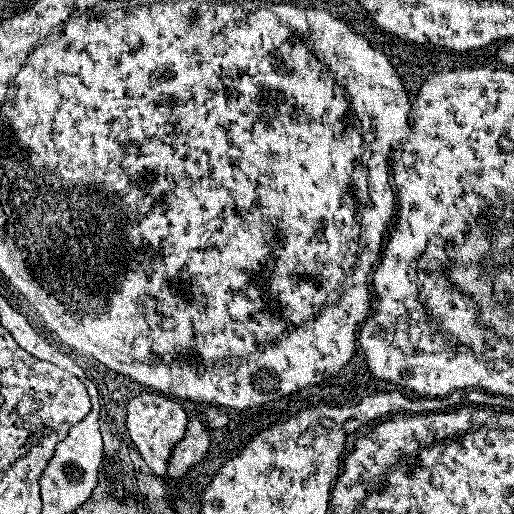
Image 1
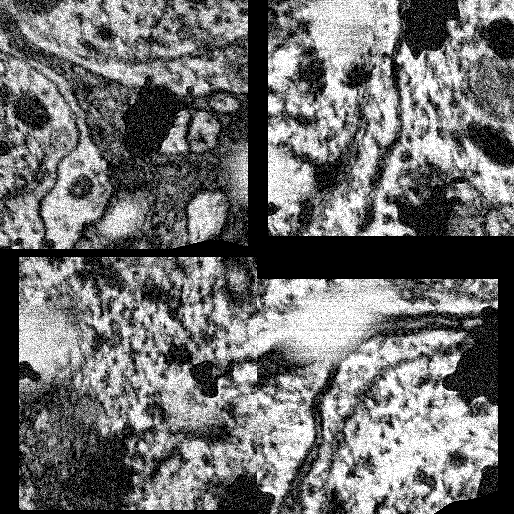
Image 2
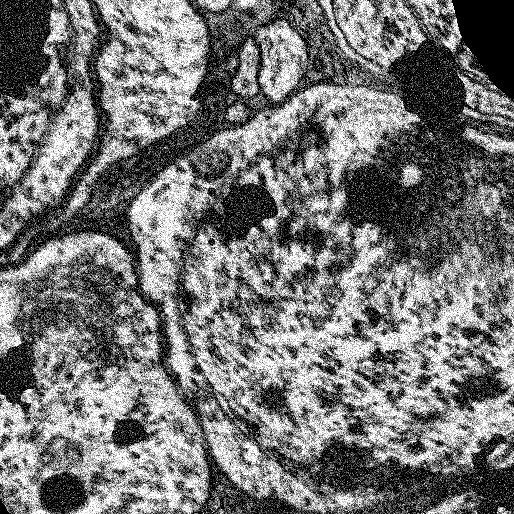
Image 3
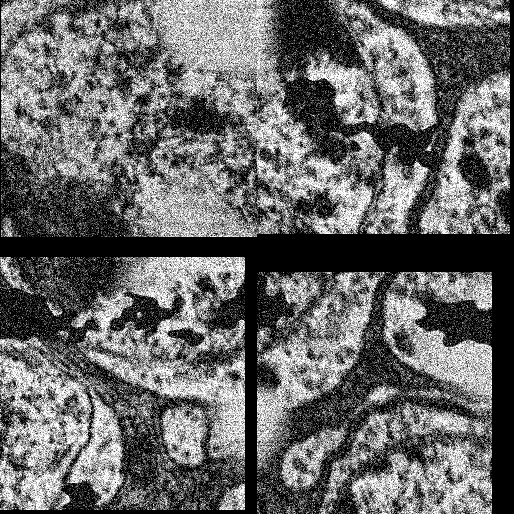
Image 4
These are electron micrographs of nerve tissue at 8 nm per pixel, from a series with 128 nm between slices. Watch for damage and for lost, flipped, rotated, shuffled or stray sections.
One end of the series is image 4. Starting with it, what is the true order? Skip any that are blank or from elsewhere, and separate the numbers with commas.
4, 2, 3, 1

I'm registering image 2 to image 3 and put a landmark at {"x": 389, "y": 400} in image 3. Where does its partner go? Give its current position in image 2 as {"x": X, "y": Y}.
{"x": 178, "y": 301}

